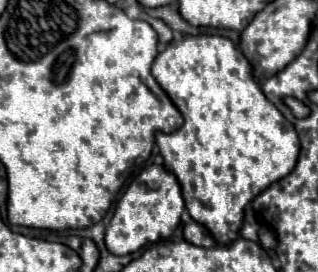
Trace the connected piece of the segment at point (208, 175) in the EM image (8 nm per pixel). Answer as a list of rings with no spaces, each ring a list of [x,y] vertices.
[[[186,36],[180,42],[170,42],[154,60],[152,76],[180,110],[184,124],[170,134],[156,134],[156,144],[164,158],[164,168],[176,176],[182,188],[186,210],[190,216],[208,228],[216,242],[230,244],[232,234],[240,234],[246,206],[264,192],[272,182],[288,176],[298,160],[298,134],[294,126],[280,114],[262,94],[252,78],[252,68],[246,56],[222,36]]]

